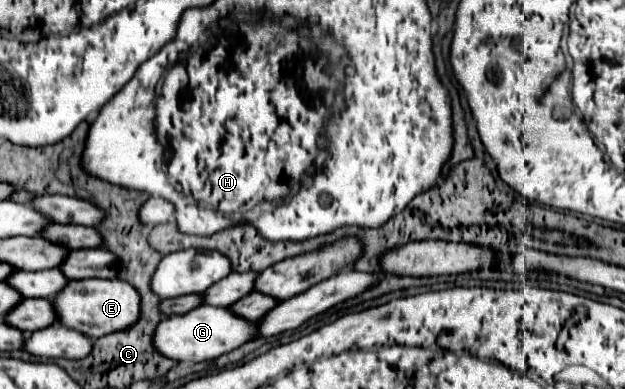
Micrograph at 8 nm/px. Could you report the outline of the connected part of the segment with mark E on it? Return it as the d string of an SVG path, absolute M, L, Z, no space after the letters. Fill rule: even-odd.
M81 279L69 281L61 293L53 297L57 323L85 333L89 339L99 339L117 329L127 329L139 319L139 293L121 279Z

